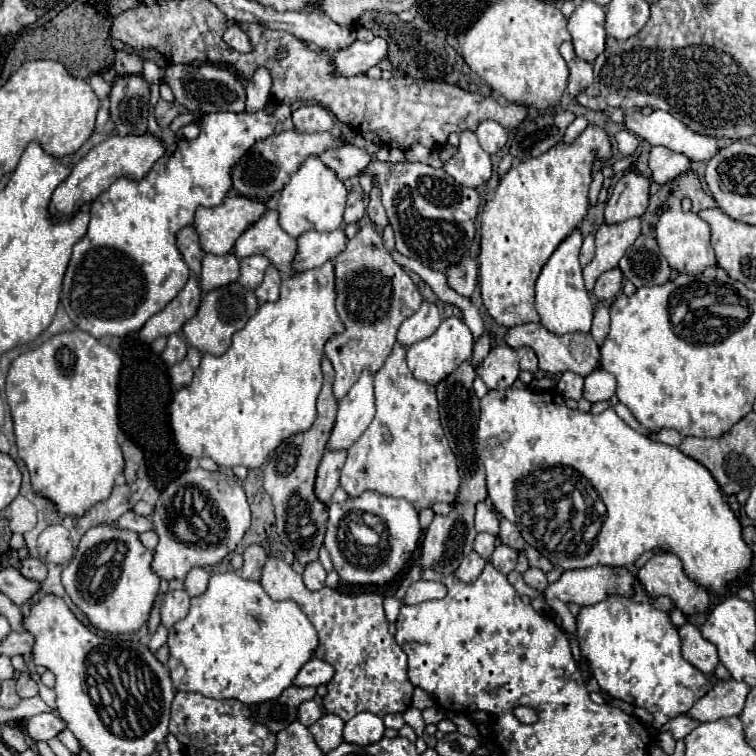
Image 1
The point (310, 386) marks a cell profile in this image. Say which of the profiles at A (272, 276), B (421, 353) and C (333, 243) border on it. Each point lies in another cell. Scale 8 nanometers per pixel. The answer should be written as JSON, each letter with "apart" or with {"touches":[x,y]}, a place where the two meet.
{"A":{"touches":[279,293]},"B":"apart","C":{"touches":[313,267]}}

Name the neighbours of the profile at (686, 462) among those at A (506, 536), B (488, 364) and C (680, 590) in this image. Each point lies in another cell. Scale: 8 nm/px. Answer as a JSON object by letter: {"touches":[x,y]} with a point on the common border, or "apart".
{"A":{"touches":[522,538]},"B":{"touches":[503,388]},"C":{"touches":[687,575]}}

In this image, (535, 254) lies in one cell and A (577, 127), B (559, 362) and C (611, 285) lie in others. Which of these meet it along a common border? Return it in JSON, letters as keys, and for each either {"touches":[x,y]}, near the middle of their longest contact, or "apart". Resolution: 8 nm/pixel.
{"A":{"touches":[575,138]},"B":{"touches":[522,323]},"C":"apart"}

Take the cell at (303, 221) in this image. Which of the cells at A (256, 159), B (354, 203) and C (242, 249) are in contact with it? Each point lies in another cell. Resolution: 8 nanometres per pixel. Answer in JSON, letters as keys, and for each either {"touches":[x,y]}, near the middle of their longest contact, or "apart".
{"A":{"touches":[295,172]},"B":{"touches":[344,209]},"C":{"touches":[279,222]}}

